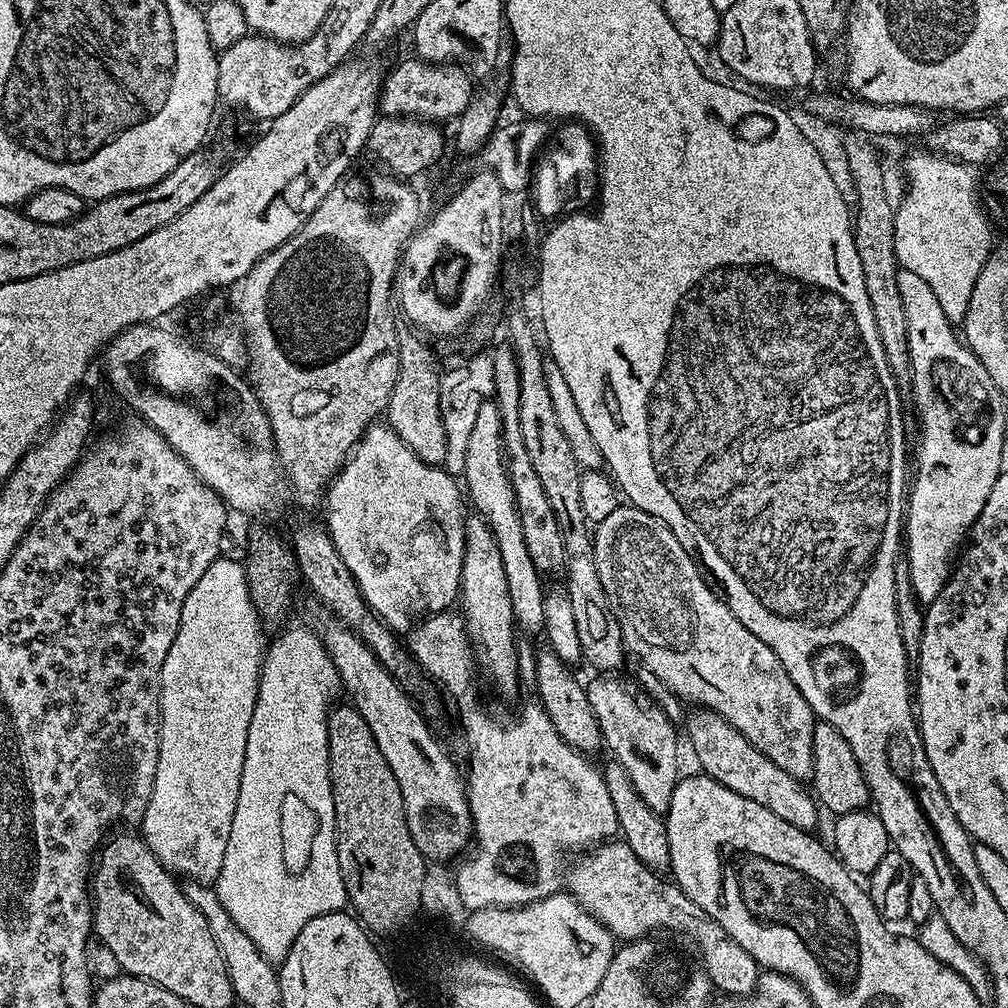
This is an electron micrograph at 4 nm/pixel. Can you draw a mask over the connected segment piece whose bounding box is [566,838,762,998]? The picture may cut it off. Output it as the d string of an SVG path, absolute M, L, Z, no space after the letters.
M616 838L589 851L576 865L566 872L566 888L570 895L580 903L598 922L602 922L620 942L631 942L651 937L652 932L665 928L668 932L681 932L688 940L696 943L700 956L704 959L703 971L708 973L717 993L728 998L747 998L755 993L762 975L762 969L756 959L702 906L698 906L671 879L663 880L663 875L647 868L630 850L623 839Z

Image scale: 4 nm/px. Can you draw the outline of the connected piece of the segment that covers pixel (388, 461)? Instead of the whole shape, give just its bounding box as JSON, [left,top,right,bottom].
[322,422,466,634]

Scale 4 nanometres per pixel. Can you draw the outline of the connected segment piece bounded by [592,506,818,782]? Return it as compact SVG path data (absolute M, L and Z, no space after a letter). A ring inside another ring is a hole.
M619 506L605 521L597 523L592 541L598 578L602 578L602 590L606 590L614 618L618 618L625 649L631 655L633 652L674 695L693 700L701 709L717 712L770 758L774 766L782 766L795 780L811 781L814 730L818 723L812 707L802 698L798 686L790 682L790 674L786 674L774 650L750 634L720 601L716 589L702 575L700 565L682 550L682 542L660 520L631 506Z

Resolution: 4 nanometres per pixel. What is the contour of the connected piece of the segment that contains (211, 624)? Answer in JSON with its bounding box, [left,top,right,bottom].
[138,558,266,885]

